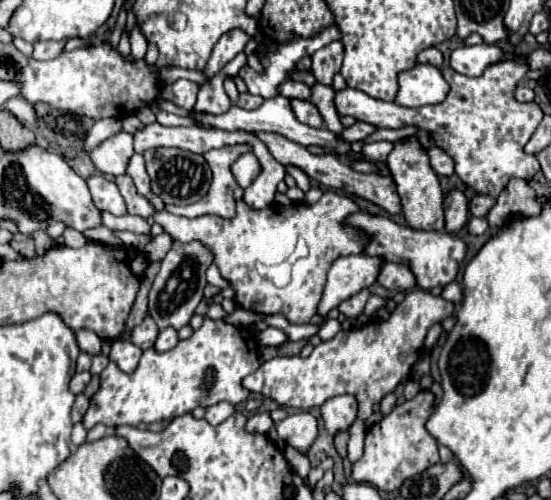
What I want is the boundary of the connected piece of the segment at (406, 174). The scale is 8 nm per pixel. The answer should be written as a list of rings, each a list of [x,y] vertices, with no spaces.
[[[397,143],[387,159],[387,167],[397,185],[407,225],[413,229],[425,229],[425,231],[445,231],[443,191],[439,187],[437,173],[429,165],[427,153],[419,151],[415,143]]]

